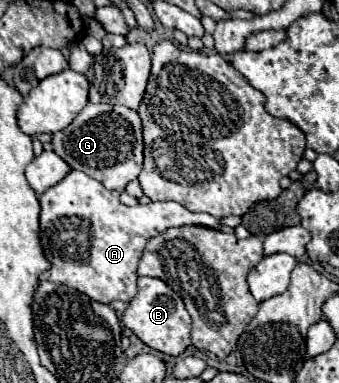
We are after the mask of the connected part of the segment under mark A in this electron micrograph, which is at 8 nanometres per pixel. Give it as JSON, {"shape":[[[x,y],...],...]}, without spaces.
{"shape":[[[74,169],[60,183],[42,193],[38,201],[42,209],[40,239],[46,259],[52,263],[40,279],[72,287],[100,303],[110,303],[114,299],[128,301],[136,295],[136,263],[150,237],[170,227],[184,225],[222,227],[220,219],[208,213],[192,213],[176,201],[152,201],[148,205],[126,207],[100,181]]]}

